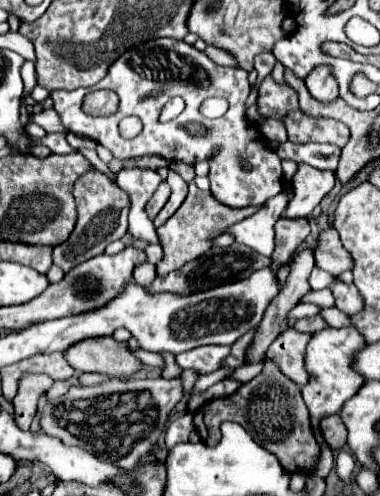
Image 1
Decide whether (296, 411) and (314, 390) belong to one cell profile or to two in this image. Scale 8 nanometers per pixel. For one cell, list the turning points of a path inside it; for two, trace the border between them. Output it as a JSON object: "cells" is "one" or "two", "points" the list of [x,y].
{"cells":"two","points":[[301,387],[302,398],[309,410],[311,427],[320,445],[320,455],[318,456],[317,464],[308,472]]}

